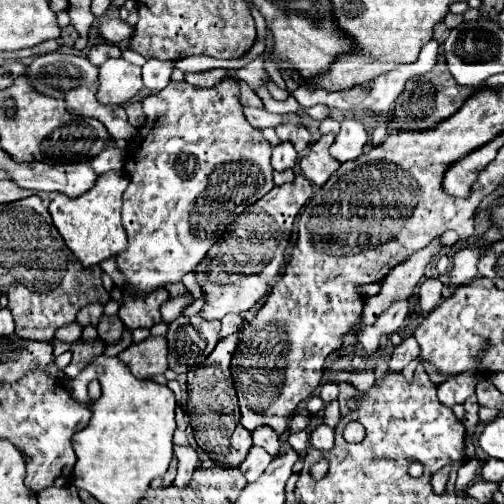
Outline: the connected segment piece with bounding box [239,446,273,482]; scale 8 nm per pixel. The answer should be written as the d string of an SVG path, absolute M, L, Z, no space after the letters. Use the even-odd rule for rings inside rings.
M253 446L253 448L249 450L249 454L247 454L247 458L243 460L243 464L239 466L239 470L241 470L241 474L247 478L247 482L255 482L255 480L265 472L265 468L269 466L271 460L273 460L273 458L271 458L267 452L263 452L263 448Z

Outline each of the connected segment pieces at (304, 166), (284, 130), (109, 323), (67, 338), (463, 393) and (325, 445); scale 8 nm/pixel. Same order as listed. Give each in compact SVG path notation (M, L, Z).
M331 134L321 136L315 144L311 144L311 148L307 148L307 154L301 158L301 172L303 176L317 186L323 186L329 176L341 166L341 162L337 162L331 154L329 154L329 146L333 144Z
M281 124L275 132L281 142L291 142L297 152L303 152L311 144L311 134L301 124Z
M101 316L99 320L99 326L97 326L97 332L99 332L99 338L105 342L105 344L113 344L121 338L121 332L123 332L123 324L117 320L117 316Z
M73 322L73 324L69 324L69 326L59 328L59 332L55 334L55 338L59 338L61 342L73 344L73 342L79 342L79 340L81 340L81 332L83 332L83 328L81 328L77 322Z
M465 372L465 374L459 374L459 376L449 378L449 380L443 382L441 386L437 386L439 402L445 404L445 406L463 404L465 398L475 392L477 383L483 378L484 375L478 372Z
M319 424L311 436L309 436L309 442L311 446L315 446L317 450L329 450L333 446L333 428L325 426L325 424Z

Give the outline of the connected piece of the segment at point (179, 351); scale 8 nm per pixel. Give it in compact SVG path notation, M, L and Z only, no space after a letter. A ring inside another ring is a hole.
M179 316L169 324L169 368L183 374L189 368L201 366L219 342L219 320L203 320L195 316Z

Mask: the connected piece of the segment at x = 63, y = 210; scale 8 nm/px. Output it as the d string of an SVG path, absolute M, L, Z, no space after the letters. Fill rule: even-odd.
M121 170L105 172L99 176L99 184L95 184L87 196L79 196L79 200L67 200L67 196L55 194L51 200L49 214L53 224L83 266L99 264L127 248L127 234L121 226L121 196L127 184L129 178Z

